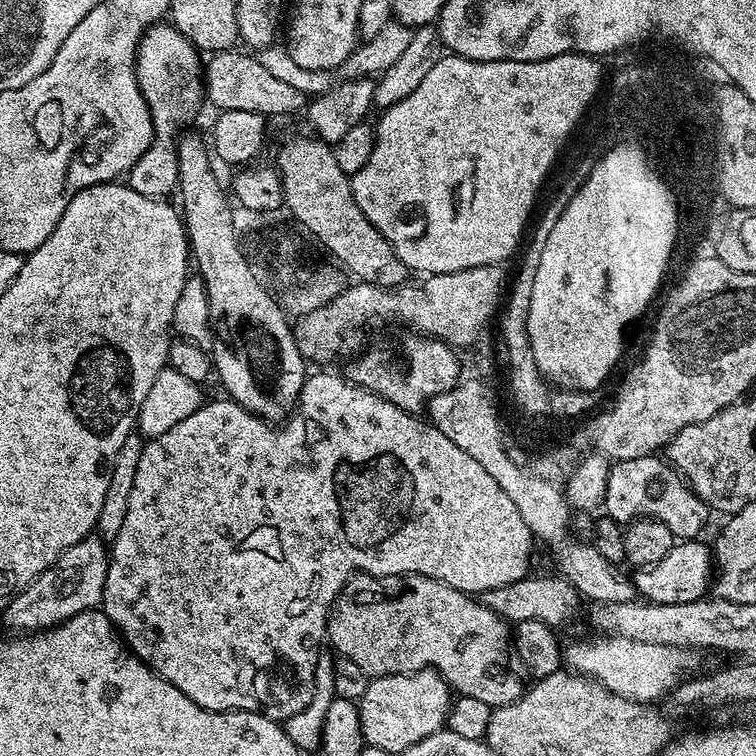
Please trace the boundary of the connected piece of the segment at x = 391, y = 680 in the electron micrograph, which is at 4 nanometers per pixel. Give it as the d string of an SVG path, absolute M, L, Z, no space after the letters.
M431 668L369 679L366 694L358 702L365 745L403 754L414 742L422 742L445 727L453 699L447 682Z

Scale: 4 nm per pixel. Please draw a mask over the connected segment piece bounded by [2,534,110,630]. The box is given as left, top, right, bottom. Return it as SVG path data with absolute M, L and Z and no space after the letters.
M93 534L70 546L25 592L20 592L3 609L4 624L8 630L43 630L74 618L74 614L90 612L101 607L108 577L110 552L105 541Z

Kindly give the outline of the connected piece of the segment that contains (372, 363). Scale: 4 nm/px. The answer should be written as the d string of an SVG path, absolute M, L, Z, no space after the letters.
M400 331L404 332L392 332L368 349L365 347L355 358L349 359L346 375L358 386L386 398L386 402L394 402L394 406L403 412L416 414L427 409L438 394L460 383L460 360L456 357L459 356L457 349L451 344L444 344L433 336L425 336L423 332Z

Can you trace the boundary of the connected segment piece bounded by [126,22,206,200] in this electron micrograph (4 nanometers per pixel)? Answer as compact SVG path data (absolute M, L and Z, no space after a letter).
M171 22L152 24L136 47L136 81L152 119L152 145L126 173L126 183L138 190L138 194L146 194L146 198L163 200L171 197L171 192L173 195L180 187L176 141L187 129L184 127L195 118L200 103L203 105L206 100L200 59L201 53L192 41Z

